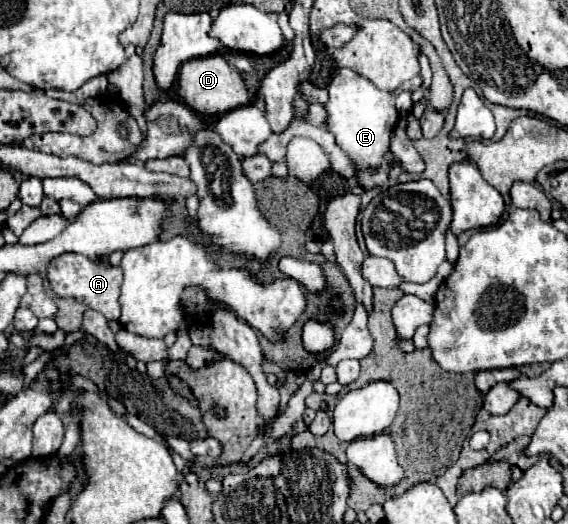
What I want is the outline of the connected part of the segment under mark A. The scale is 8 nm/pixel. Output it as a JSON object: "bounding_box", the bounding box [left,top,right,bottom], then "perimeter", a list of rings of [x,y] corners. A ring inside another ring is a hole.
{"bounding_box":[47,254,123,320],"perimeter":[[[61,254],[53,258],[47,266],[47,280],[51,290],[61,298],[75,298],[83,304],[87,304],[91,310],[101,312],[109,320],[119,320],[121,306],[119,306],[119,292],[123,282],[123,270],[119,266],[111,266],[105,256],[99,256],[95,260],[83,256],[83,254]]]}

